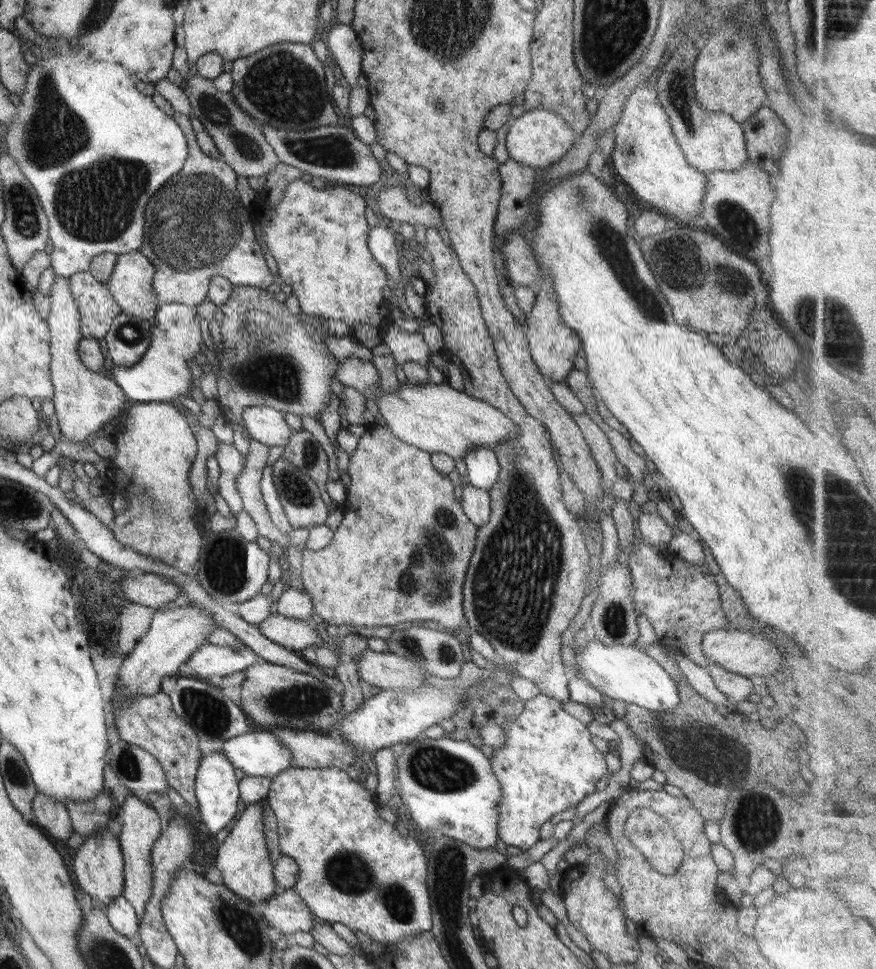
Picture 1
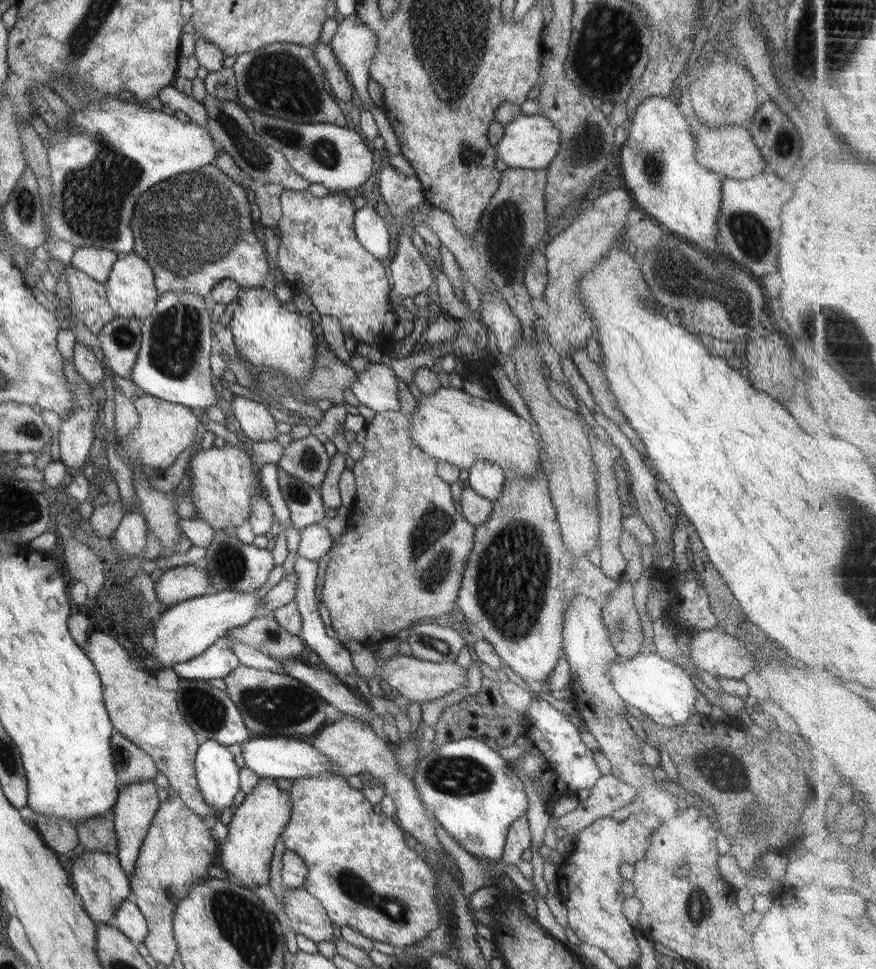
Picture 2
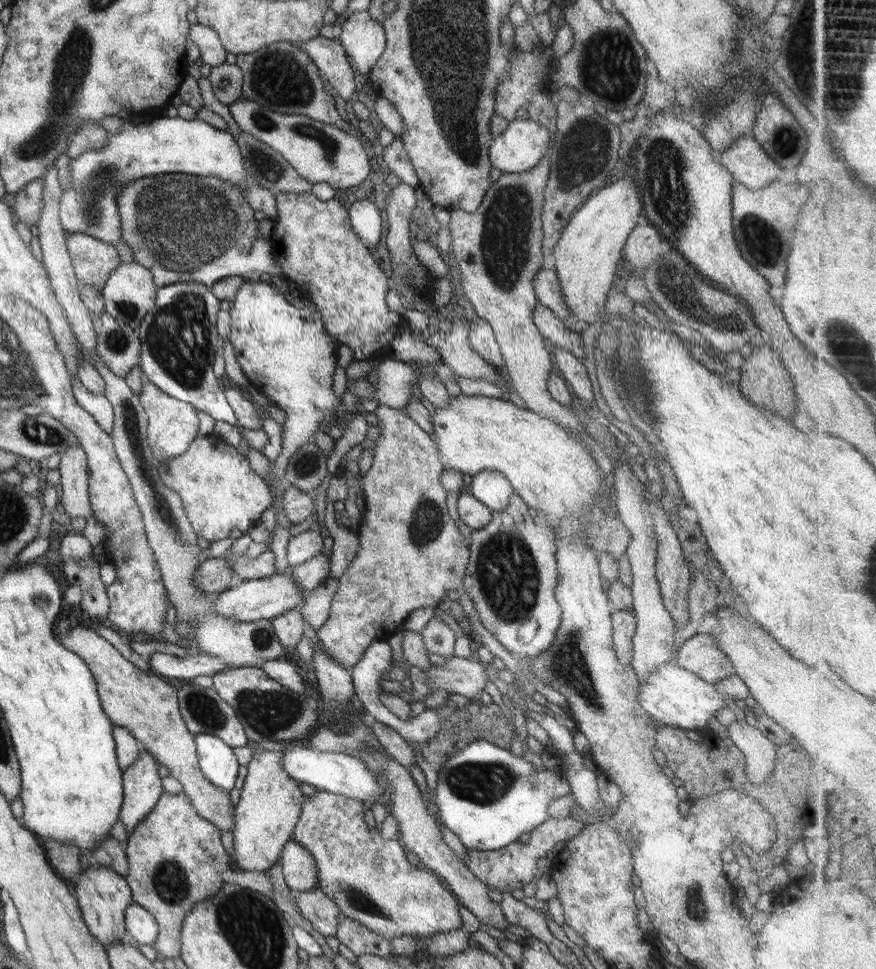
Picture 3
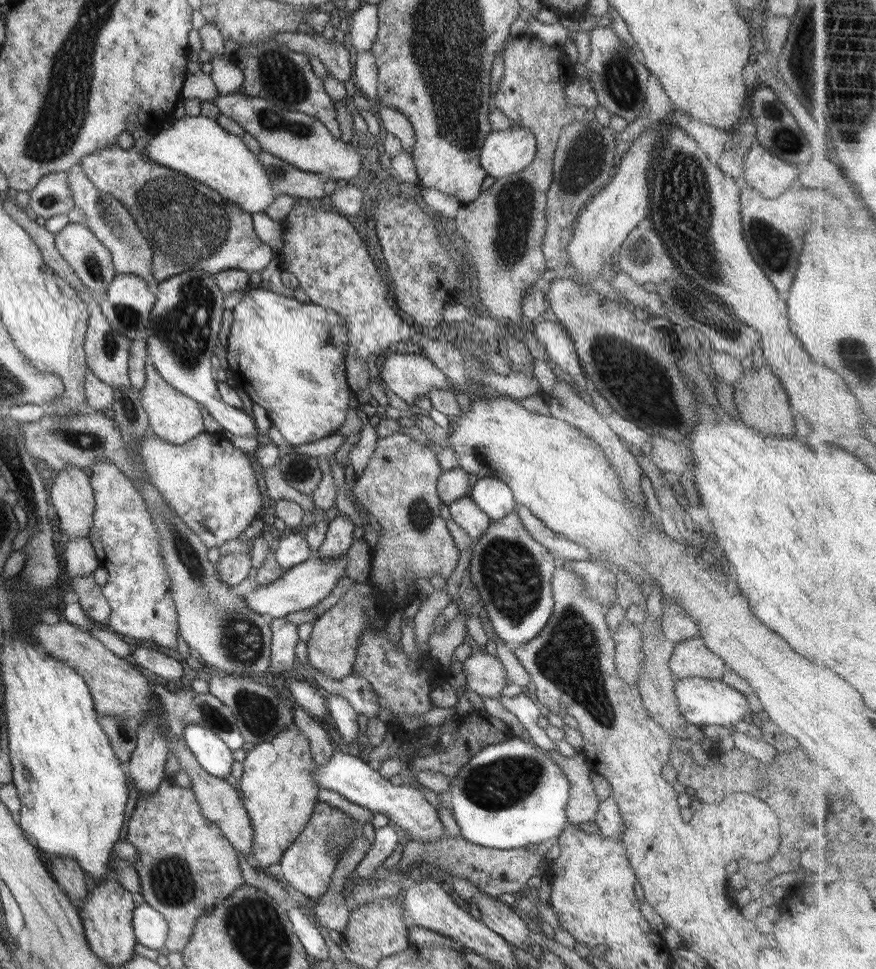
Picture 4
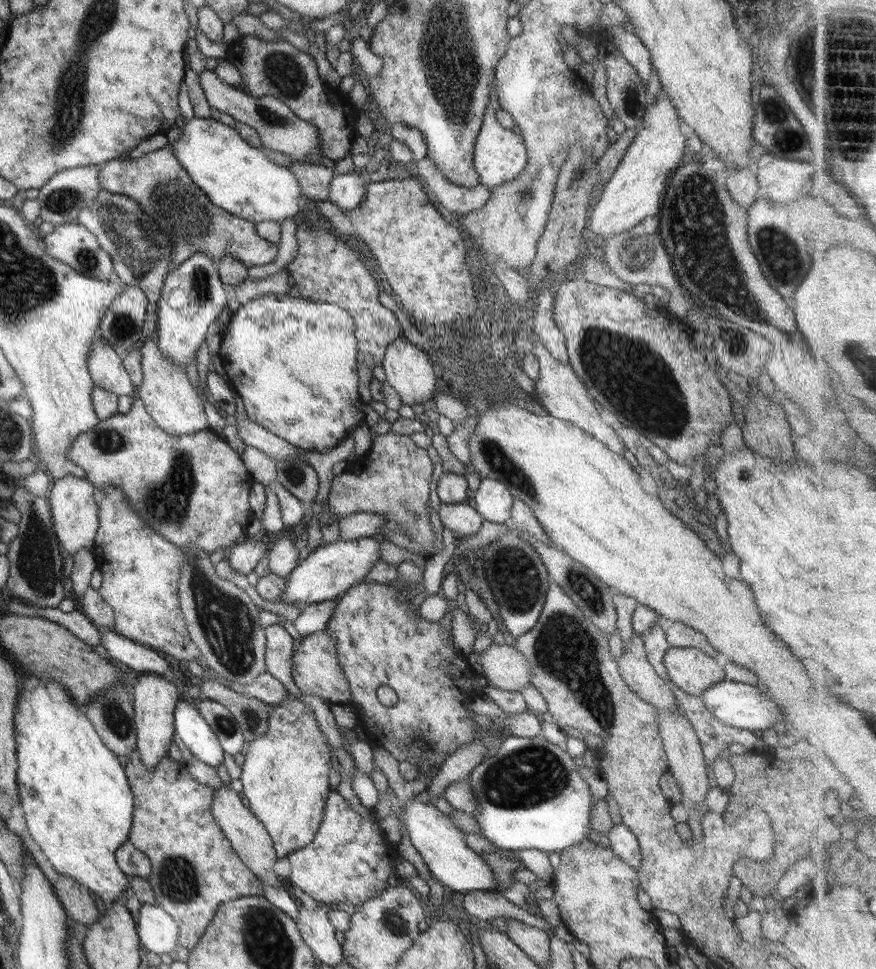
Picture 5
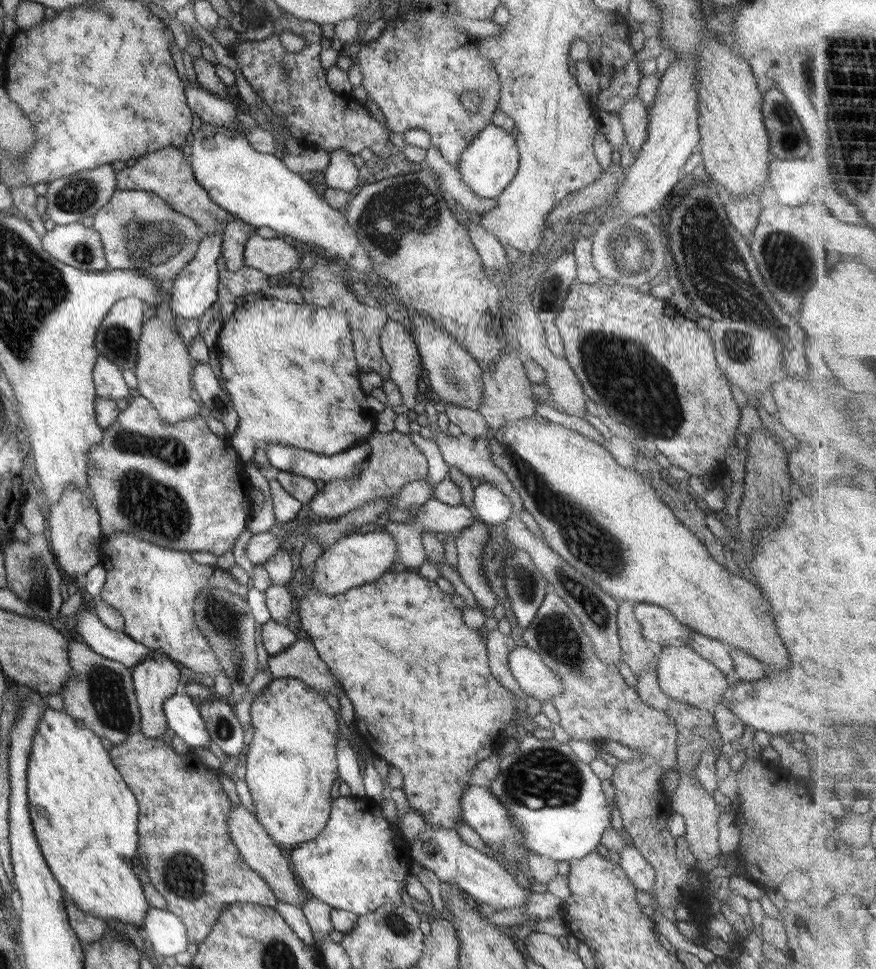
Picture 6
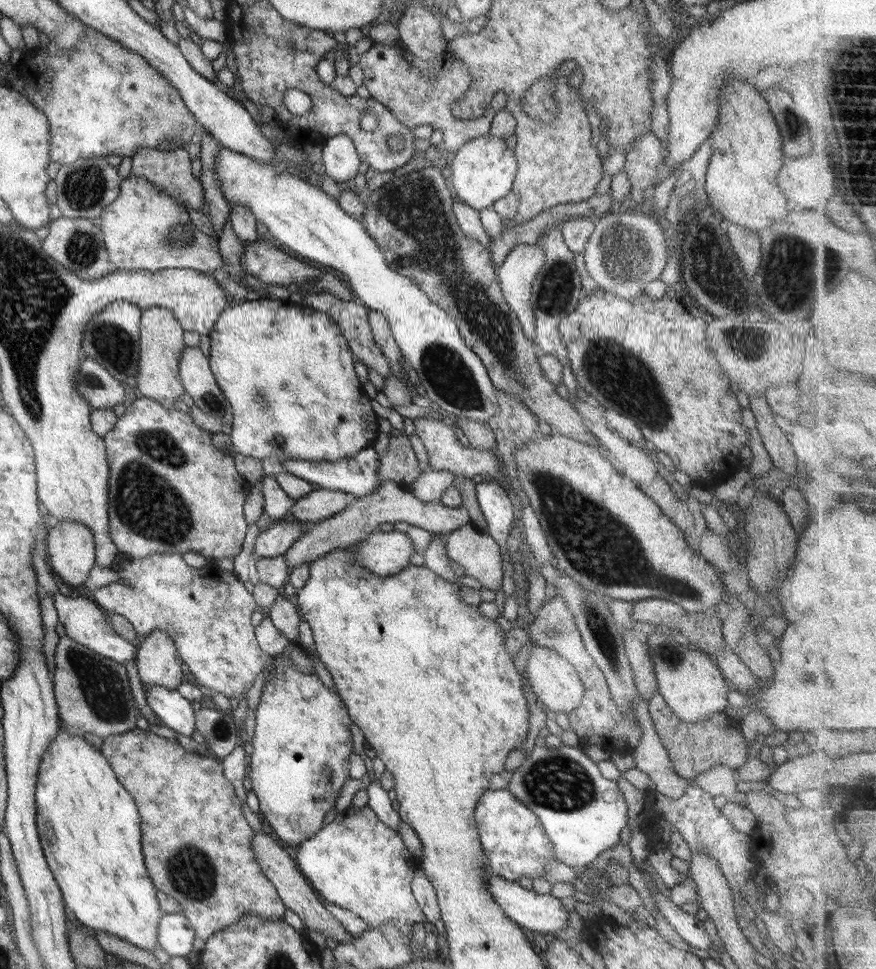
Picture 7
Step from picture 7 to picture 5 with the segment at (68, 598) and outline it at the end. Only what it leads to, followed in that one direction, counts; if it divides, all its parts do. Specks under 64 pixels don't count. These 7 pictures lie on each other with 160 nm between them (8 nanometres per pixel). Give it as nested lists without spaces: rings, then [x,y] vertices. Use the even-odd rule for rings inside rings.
[[[98,629],[100,633],[98,649],[108,658],[115,658],[140,673],[155,673],[163,675],[167,670],[167,662],[159,657],[156,651],[133,643],[132,639],[125,638],[113,630]]]

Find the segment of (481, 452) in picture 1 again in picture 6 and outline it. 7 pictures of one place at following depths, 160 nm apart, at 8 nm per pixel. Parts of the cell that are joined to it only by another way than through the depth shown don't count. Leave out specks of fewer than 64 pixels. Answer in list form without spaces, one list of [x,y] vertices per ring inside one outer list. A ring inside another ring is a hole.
[[[482,483],[473,492],[473,510],[477,520],[485,526],[503,526],[511,518],[509,500],[495,487],[495,484]]]

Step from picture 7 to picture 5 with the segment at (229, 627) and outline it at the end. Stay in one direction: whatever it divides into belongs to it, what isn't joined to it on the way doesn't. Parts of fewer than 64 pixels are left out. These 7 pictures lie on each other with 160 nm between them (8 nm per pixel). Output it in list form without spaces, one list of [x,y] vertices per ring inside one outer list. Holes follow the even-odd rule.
[[[107,487],[96,493],[98,508],[97,534],[93,540],[92,553],[96,568],[101,571],[102,583],[96,590],[100,598],[111,608],[114,616],[114,627],[111,629],[125,638],[132,639],[133,643],[144,645],[153,651],[169,654],[180,662],[197,660],[199,649],[189,638],[185,621],[180,612],[178,580],[180,568],[186,558],[179,547],[167,543],[161,536],[145,527],[137,515],[129,509],[123,493],[115,487]]]

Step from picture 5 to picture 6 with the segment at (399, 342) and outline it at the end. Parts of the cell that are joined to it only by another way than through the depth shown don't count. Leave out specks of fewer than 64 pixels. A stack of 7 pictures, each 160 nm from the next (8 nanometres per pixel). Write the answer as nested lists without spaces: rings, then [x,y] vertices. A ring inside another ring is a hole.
[[[386,320],[379,331],[379,344],[382,355],[389,365],[388,378],[399,389],[402,396],[402,404],[411,408],[415,404],[415,387],[420,383],[420,360],[410,335],[404,331],[403,325]]]

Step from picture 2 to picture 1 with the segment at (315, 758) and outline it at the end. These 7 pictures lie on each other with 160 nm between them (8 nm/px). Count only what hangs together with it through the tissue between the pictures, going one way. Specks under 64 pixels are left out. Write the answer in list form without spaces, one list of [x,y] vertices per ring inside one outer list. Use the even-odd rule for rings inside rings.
[[[251,730],[225,740],[219,754],[247,776],[269,778],[292,766],[289,750],[283,745],[274,734]]]

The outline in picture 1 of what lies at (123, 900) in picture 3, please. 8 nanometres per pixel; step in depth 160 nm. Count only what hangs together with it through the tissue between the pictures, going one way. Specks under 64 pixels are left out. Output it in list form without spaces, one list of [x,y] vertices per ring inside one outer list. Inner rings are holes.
[[[106,827],[104,830],[96,831],[96,834],[84,839],[73,858],[73,874],[75,874],[77,886],[85,894],[95,898],[101,906],[106,907],[111,904],[114,898],[121,896],[124,870],[117,831],[111,833]]]

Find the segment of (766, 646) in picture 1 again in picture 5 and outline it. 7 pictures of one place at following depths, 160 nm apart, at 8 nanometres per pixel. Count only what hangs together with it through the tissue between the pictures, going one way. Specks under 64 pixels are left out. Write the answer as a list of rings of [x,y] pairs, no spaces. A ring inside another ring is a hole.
[[[667,647],[662,665],[670,683],[691,696],[702,696],[705,689],[725,679],[724,669],[697,648]]]

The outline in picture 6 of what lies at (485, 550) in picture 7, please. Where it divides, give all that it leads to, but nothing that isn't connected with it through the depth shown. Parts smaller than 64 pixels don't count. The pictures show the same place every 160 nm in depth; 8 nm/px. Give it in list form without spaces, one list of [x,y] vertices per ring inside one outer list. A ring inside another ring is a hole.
[[[475,520],[471,526],[457,534],[455,552],[457,552],[456,571],[462,582],[471,590],[478,607],[486,613],[497,605],[497,598],[489,587],[487,579],[481,570],[481,552],[485,543],[489,540],[489,532],[486,526]]]

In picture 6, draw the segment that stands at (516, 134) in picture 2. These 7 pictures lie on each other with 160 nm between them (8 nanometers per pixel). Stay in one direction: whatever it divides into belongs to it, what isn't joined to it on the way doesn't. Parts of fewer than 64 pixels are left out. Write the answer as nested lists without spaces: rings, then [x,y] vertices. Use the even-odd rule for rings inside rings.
[[[490,123],[459,153],[457,164],[460,181],[474,194],[483,198],[498,198],[518,167],[518,152],[512,132],[497,129]]]

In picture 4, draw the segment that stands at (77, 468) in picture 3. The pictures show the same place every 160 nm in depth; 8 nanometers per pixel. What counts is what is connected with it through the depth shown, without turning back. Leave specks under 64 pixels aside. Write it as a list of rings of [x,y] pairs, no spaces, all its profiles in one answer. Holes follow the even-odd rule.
[[[65,466],[65,469],[52,474],[47,492],[51,510],[56,512],[55,526],[61,529],[61,533],[68,540],[87,537],[90,532],[94,512],[93,492],[89,477],[87,477],[87,471],[77,468],[77,466]]]

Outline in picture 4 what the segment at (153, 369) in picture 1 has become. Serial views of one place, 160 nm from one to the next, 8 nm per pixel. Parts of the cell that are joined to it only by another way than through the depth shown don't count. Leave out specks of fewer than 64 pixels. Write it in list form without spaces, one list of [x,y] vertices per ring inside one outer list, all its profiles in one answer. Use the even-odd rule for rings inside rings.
[[[187,270],[159,281],[153,293],[154,305],[145,330],[148,363],[176,391],[207,409],[223,430],[233,436],[256,434],[254,420],[247,411],[237,410],[221,400],[209,365],[217,343],[225,295],[217,288],[214,277],[203,270]]]

